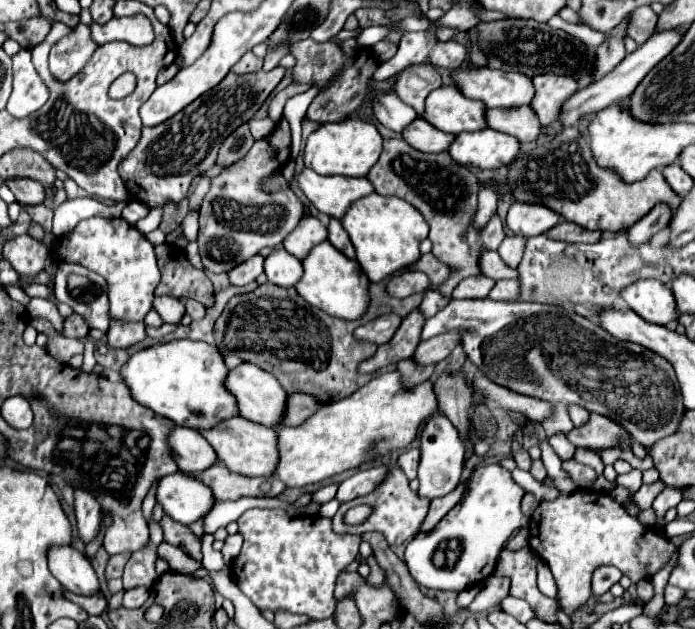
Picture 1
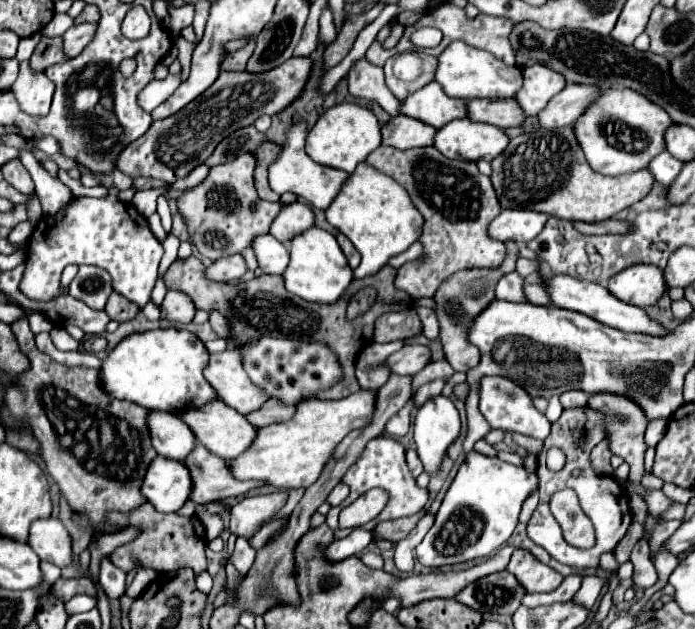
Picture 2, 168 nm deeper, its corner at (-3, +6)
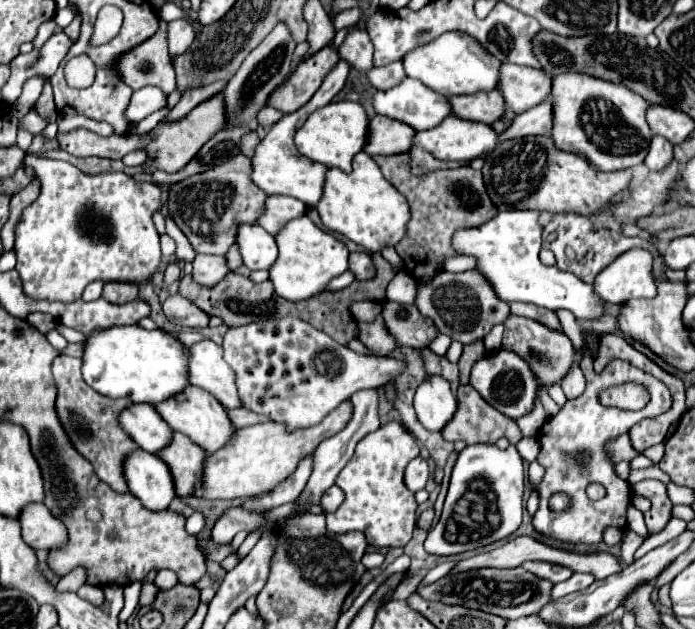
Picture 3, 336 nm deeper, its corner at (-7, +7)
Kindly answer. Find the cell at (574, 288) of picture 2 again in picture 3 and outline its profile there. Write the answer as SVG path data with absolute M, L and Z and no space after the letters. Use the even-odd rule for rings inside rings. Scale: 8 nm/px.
M511 210L511 212L499 212L493 220L477 226L477 228L461 228L453 234L451 246L455 254L459 256L473 256L477 260L475 270L491 284L497 298L511 304L511 302L527 302L535 306L543 306L549 310L571 310L577 320L595 320L603 314L603 302L599 302L599 296L591 292L591 286L579 280L575 274L561 272L557 266L543 266L539 260L541 250L541 226L539 226L539 214L529 210Z

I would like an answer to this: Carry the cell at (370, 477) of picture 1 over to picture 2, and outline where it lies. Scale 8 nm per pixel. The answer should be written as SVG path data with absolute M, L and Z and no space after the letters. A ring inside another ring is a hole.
M339 483L331 493L329 493L329 497L327 497L327 501L331 503L331 505L339 505L345 497L349 495L349 485L345 485L345 483Z

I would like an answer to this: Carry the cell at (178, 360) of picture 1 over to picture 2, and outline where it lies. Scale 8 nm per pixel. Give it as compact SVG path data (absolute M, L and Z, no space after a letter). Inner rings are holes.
M155 329L135 333L125 337L103 361L103 387L107 387L107 393L113 397L135 401L151 411L179 413L219 399L217 391L203 377L207 361L207 347L187 329Z

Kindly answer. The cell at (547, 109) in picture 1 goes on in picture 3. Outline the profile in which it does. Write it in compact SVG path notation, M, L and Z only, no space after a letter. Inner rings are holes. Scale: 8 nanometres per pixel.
M503 62L499 68L497 90L501 92L509 108L519 114L549 98L551 80L545 76L543 70Z

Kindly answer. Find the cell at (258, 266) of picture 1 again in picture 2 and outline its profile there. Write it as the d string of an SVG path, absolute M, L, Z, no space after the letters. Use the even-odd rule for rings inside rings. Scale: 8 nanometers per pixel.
M231 255L215 261L207 267L207 277L213 281L235 281L247 273L247 263L241 255Z

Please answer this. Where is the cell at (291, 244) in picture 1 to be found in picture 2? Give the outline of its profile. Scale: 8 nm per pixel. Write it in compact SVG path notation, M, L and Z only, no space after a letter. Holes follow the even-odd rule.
M295 201L279 213L279 217L273 221L269 233L287 245L295 235L301 235L311 227L315 227L313 209L307 203Z

